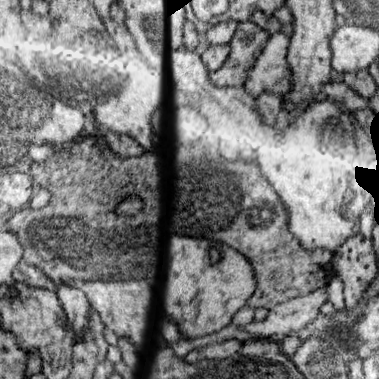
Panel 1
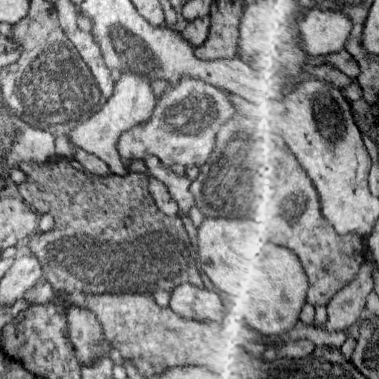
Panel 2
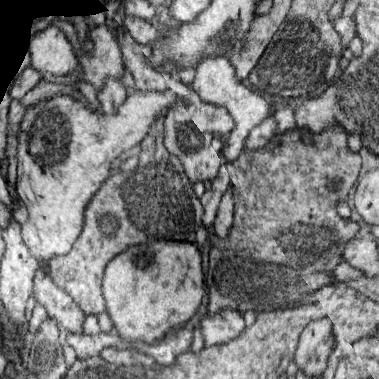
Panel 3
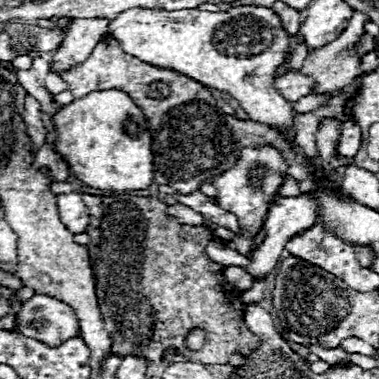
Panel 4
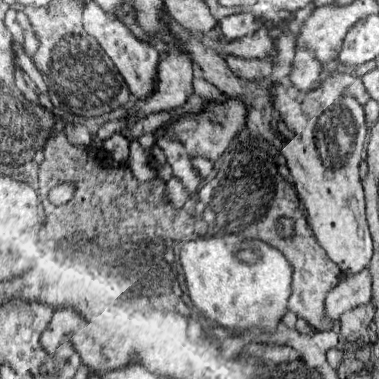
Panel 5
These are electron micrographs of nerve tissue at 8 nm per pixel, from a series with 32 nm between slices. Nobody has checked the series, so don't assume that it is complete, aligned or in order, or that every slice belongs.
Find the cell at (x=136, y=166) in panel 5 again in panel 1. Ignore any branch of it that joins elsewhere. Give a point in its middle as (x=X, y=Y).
(x=128, y=115)

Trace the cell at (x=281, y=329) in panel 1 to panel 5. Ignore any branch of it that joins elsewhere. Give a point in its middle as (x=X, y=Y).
(x=354, y=291)

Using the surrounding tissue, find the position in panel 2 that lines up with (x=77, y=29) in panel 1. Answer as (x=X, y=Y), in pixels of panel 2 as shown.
(x=43, y=44)

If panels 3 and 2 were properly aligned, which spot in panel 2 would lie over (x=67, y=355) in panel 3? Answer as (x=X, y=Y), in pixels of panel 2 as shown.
(x=351, y=353)

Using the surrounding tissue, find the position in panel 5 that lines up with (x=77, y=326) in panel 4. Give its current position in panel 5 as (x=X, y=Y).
(x=62, y=305)

